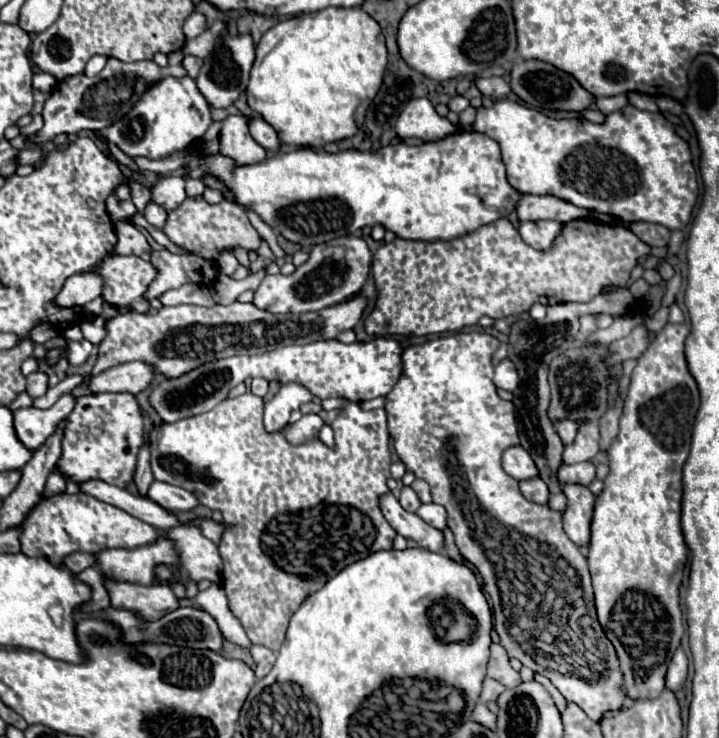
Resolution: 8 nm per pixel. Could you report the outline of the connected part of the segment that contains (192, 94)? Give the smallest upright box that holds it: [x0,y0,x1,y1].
[106,77,210,161]

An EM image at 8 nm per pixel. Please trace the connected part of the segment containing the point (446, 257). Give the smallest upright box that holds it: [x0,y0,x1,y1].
[364,219,650,337]

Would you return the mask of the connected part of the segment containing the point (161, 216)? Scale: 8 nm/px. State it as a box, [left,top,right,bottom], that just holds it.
[144,203,168,229]

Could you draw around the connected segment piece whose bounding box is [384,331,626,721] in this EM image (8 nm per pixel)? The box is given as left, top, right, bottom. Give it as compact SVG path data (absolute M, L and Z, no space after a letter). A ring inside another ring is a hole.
M472 331L408 347L402 355L402 379L386 395L388 401L384 409L388 413L388 429L400 461L408 471L430 485L434 503L448 511L448 527L456 537L460 555L480 571L484 591L492 599L494 629L500 643L508 649L508 655L520 659L522 665L532 671L546 675L566 701L574 701L586 711L586 715L590 715L590 719L600 721L604 711L620 709L626 699L618 687L618 683L622 683L618 657L614 655L614 647L606 639L602 627L596 629L594 625L592 631L586 633L580 625L584 615L592 615L592 605L576 607L576 599L590 599L592 585L586 557L562 529L562 513L550 511L546 505L526 501L518 491L518 481L500 465L502 451L518 445L518 431L512 401L500 399L492 379L488 377L494 373L490 359L498 345L496 337Z

